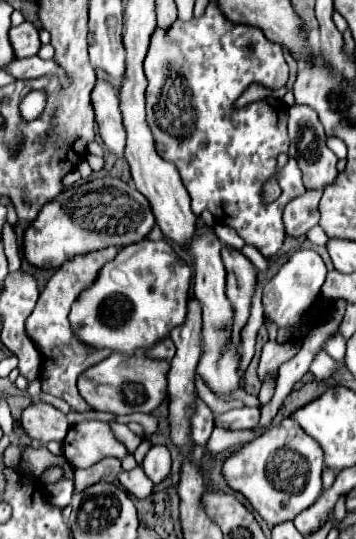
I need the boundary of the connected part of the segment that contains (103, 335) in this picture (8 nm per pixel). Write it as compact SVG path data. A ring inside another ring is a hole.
M142 239L134 245L128 245L126 249L120 249L114 261L106 263L104 269L98 275L98 281L86 289L78 301L74 301L70 311L70 321L74 327L74 333L80 341L92 345L92 347L110 347L114 351L134 355L138 349L148 349L156 341L168 337L168 333L182 325L186 319L186 303L190 297L190 281L192 281L192 267L176 253L176 249L166 241L152 241Z

